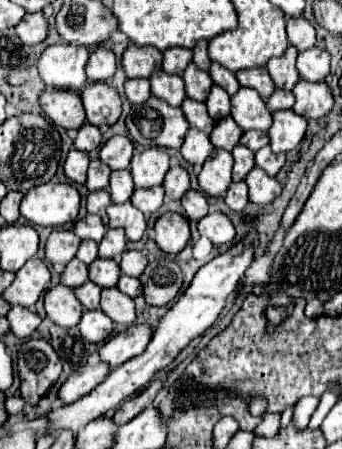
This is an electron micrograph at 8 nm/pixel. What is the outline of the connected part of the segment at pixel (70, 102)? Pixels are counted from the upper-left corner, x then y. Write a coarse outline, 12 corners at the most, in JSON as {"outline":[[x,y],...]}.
{"outline":[[46,89],[40,107],[54,125],[78,129],[84,107],[76,91]]}

